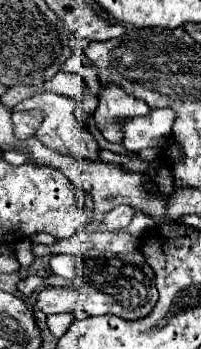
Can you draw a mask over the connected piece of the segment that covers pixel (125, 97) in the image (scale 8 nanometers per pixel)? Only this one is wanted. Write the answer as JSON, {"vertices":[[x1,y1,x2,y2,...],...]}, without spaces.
{"vertices":[[107,86,107,88,101,88,101,92,99,92,99,106,93,114,93,120,97,122,101,134,105,136,107,142,121,144,121,140,123,140,121,120,143,116,149,110,151,108,145,102,137,100,131,94,125,94,121,88]]}

